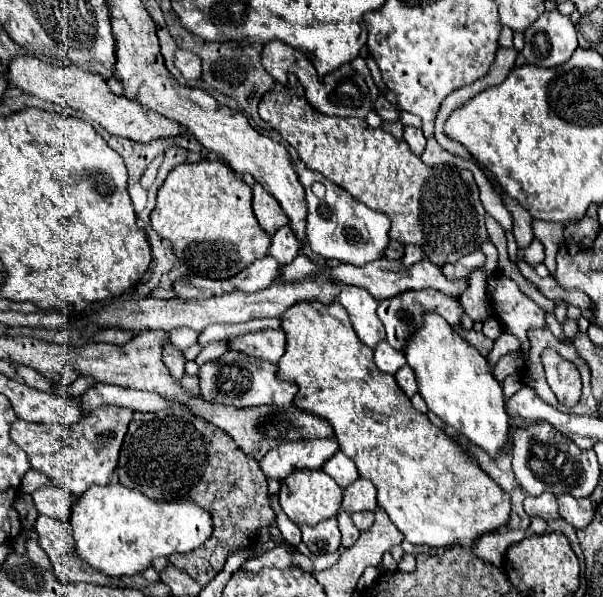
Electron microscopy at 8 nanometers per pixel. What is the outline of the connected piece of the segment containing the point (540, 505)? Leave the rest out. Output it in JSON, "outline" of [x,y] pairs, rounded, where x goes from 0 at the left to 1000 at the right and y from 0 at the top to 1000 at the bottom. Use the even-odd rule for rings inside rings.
{"outline":[[[897,826],[891,832],[874,829],[871,832],[871,859],[877,866],[894,866],[907,876],[934,869],[930,859],[927,859],[927,836],[917,826]]]}

